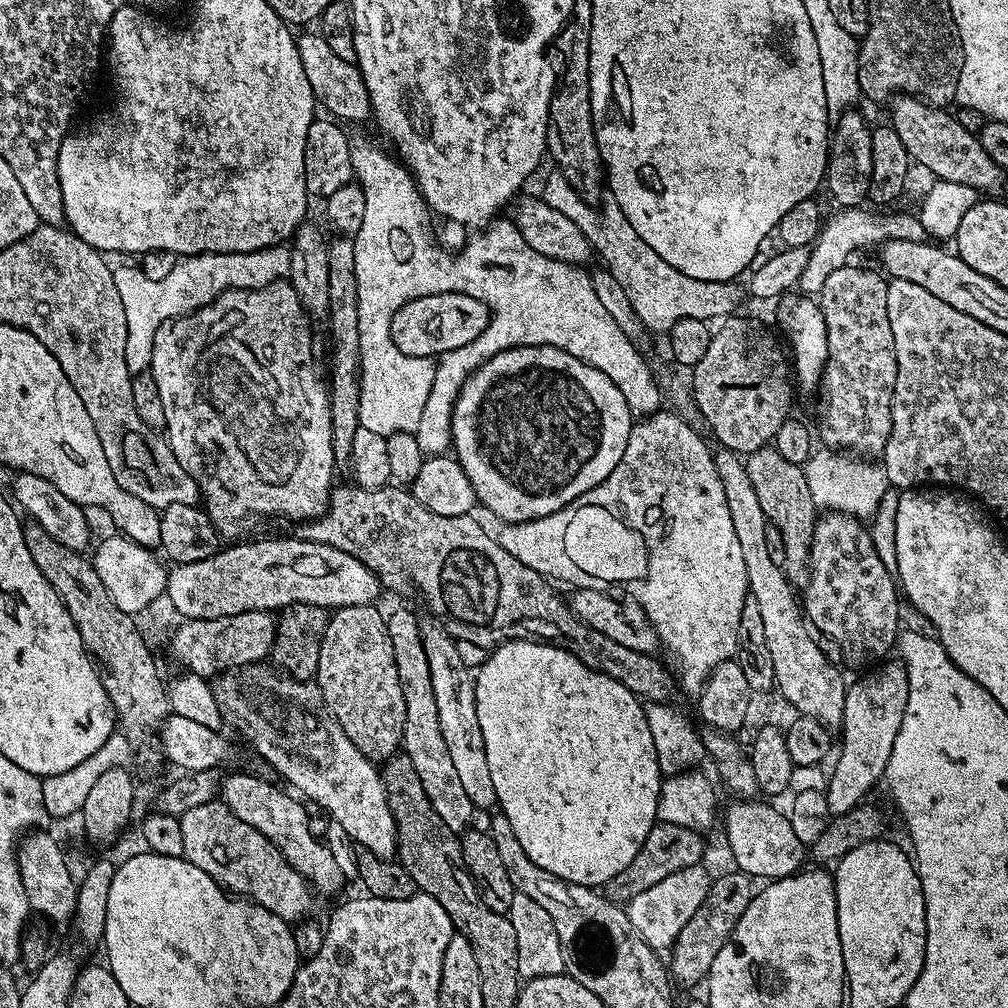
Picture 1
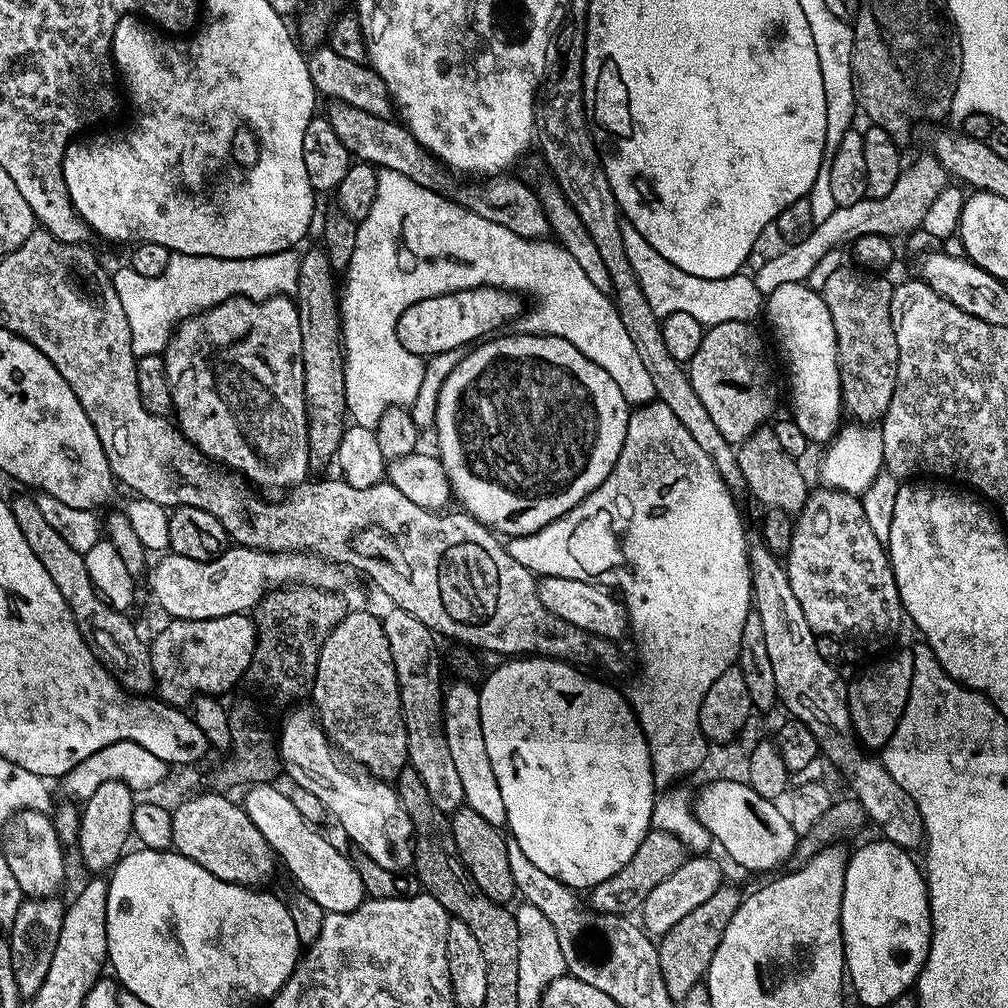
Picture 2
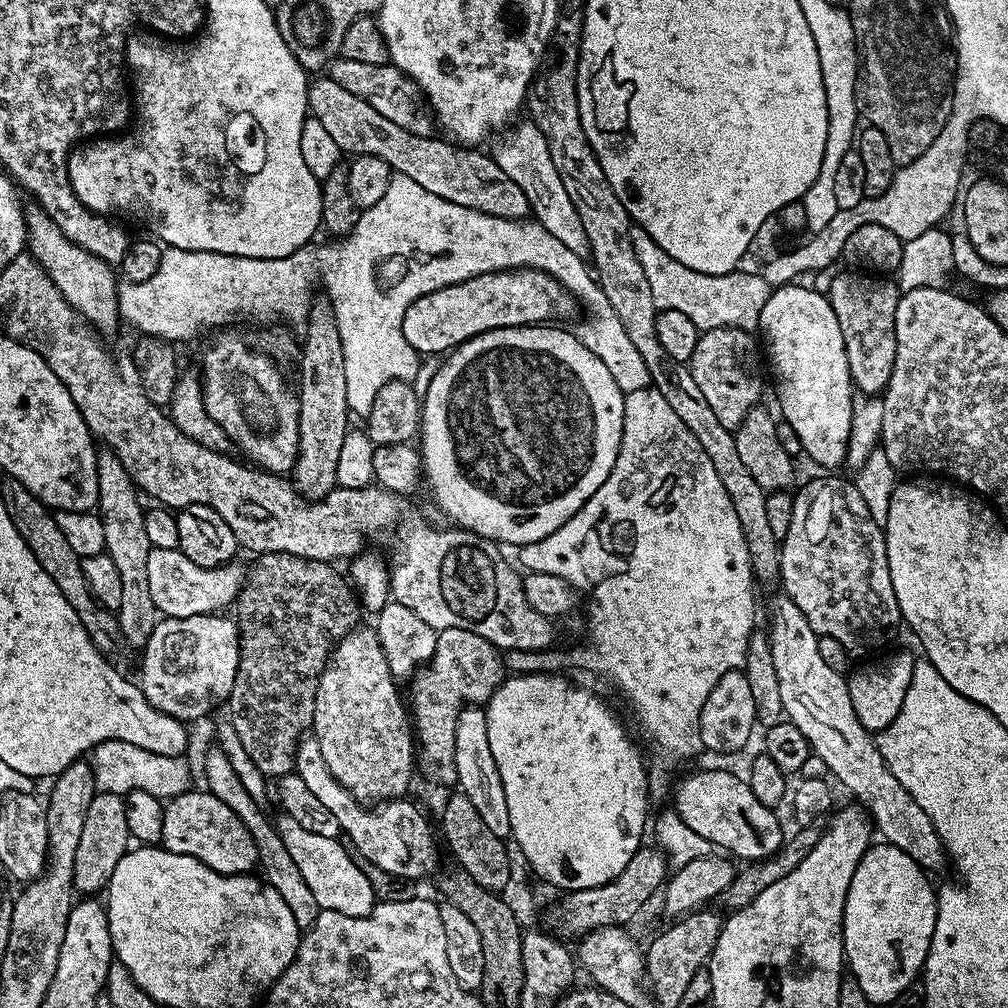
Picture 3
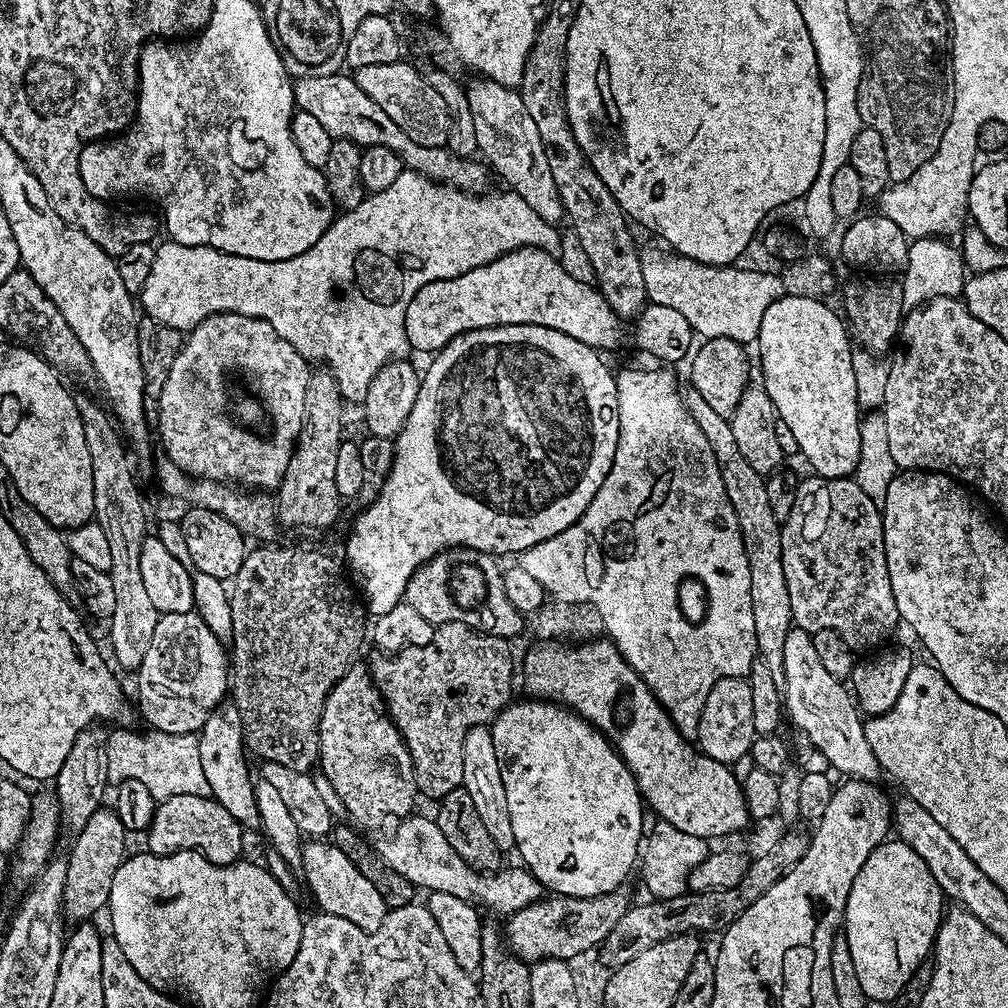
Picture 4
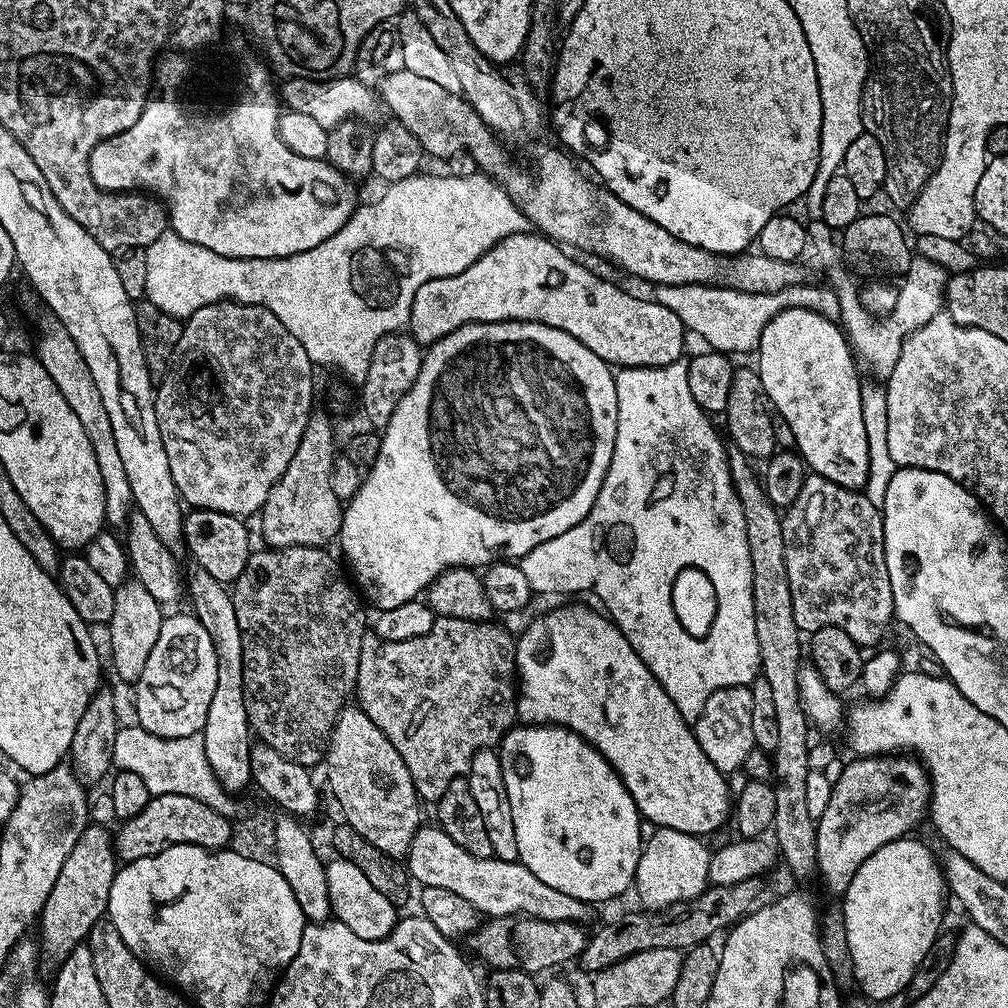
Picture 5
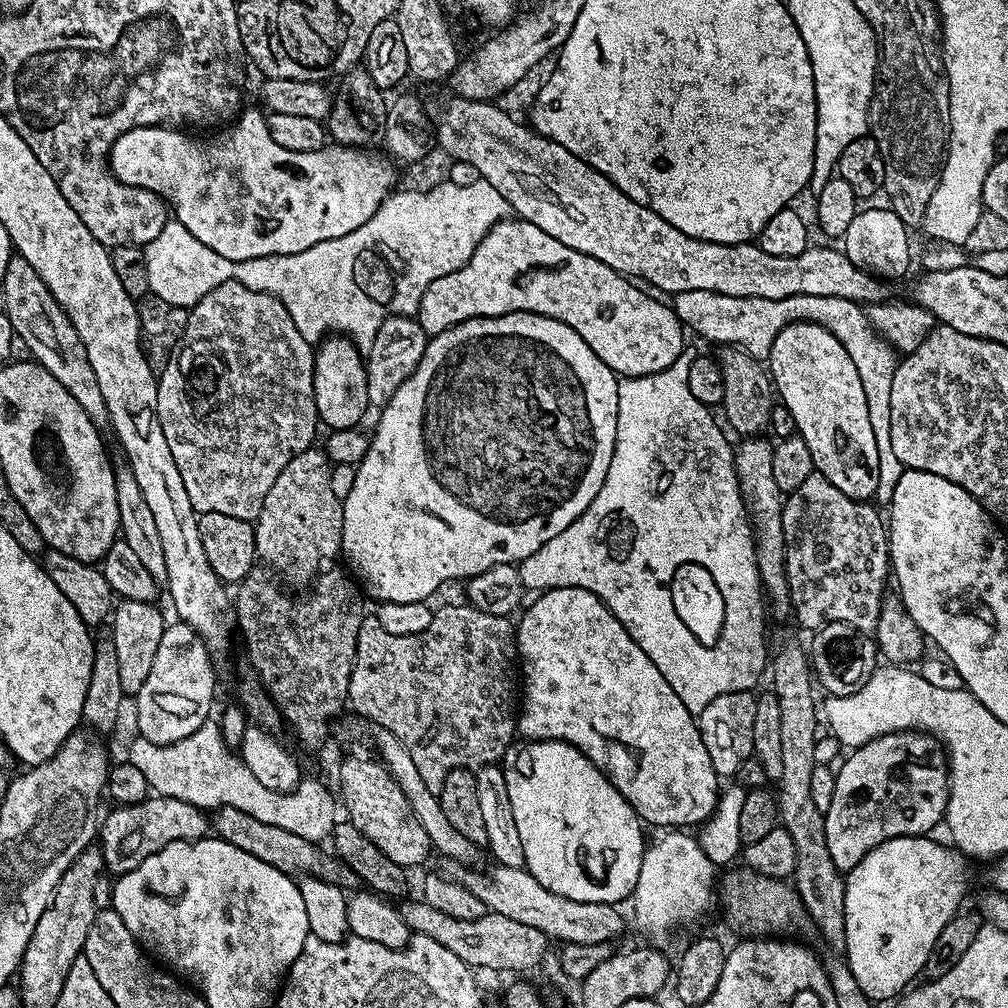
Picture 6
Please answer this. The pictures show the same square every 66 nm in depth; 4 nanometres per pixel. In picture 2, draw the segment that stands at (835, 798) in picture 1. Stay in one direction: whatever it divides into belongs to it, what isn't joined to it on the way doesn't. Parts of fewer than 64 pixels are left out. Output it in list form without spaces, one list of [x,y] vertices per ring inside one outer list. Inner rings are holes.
[[[907,649],[890,655],[877,659],[878,662],[848,684],[848,709],[851,712],[852,728],[856,732],[857,741],[868,750],[883,749],[888,743],[909,700],[914,670],[913,651]]]

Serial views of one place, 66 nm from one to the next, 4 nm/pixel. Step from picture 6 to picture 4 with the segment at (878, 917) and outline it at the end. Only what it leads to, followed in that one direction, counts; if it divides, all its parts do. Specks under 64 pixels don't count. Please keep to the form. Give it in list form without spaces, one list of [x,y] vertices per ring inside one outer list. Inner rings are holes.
[[[899,838],[885,840],[866,858],[854,886],[850,886],[842,935],[848,940],[858,982],[869,1001],[892,1000],[908,988],[912,972],[933,951],[936,933],[946,915],[944,904],[944,891],[934,882],[926,862]]]

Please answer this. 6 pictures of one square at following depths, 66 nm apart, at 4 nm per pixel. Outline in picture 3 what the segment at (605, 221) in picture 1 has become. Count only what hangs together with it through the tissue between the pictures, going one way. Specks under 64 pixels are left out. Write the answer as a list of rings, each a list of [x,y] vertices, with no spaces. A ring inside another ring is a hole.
[[[643,232],[632,233],[634,254],[638,262],[642,262],[642,271],[646,273],[646,282],[650,282],[650,294],[654,294],[657,309],[678,310],[678,314],[686,314],[690,322],[694,322],[697,330],[705,328],[747,328],[759,329],[762,306],[766,306],[770,287],[761,273],[737,270],[726,274],[702,274],[698,270],[690,270],[690,266],[682,266],[666,250],[662,250]]]

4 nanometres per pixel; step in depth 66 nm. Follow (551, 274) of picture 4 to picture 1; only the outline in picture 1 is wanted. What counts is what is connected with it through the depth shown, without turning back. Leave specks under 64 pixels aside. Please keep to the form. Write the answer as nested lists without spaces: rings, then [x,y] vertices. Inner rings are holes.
[[[457,292],[420,296],[394,314],[392,334],[398,350],[412,356],[440,357],[444,352],[466,346],[482,334],[489,320],[488,305]]]

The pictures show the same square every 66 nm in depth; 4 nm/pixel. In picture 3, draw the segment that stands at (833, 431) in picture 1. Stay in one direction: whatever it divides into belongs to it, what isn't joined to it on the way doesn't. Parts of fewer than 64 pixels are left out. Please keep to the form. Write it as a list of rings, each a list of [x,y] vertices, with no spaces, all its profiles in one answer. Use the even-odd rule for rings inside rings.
[[[863,270],[836,272],[832,285],[826,289],[834,314],[838,314],[838,326],[842,326],[842,342],[846,350],[846,362],[850,366],[852,383],[861,393],[880,394],[888,387],[894,370],[896,353],[896,327],[894,314],[902,289],[895,279]]]

